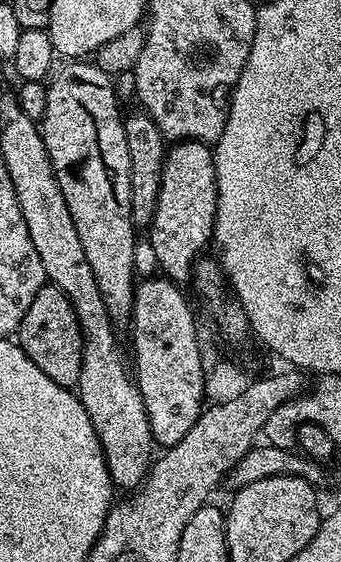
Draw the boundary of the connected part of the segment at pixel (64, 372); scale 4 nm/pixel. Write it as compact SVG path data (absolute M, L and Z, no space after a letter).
M47 284L36 292L36 300L28 304L28 312L24 312L24 320L18 325L16 341L48 380L56 380L56 384L67 388L77 387L82 367L82 329L60 288Z

